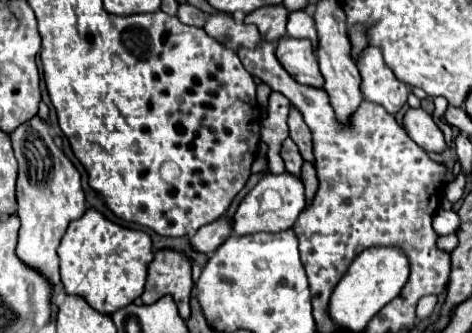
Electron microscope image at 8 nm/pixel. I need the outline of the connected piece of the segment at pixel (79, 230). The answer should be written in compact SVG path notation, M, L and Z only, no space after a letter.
M89 209L81 219L69 223L57 249L65 291L85 299L89 307L103 315L131 305L145 289L147 265L153 259L151 247L147 233L115 225L95 209Z

